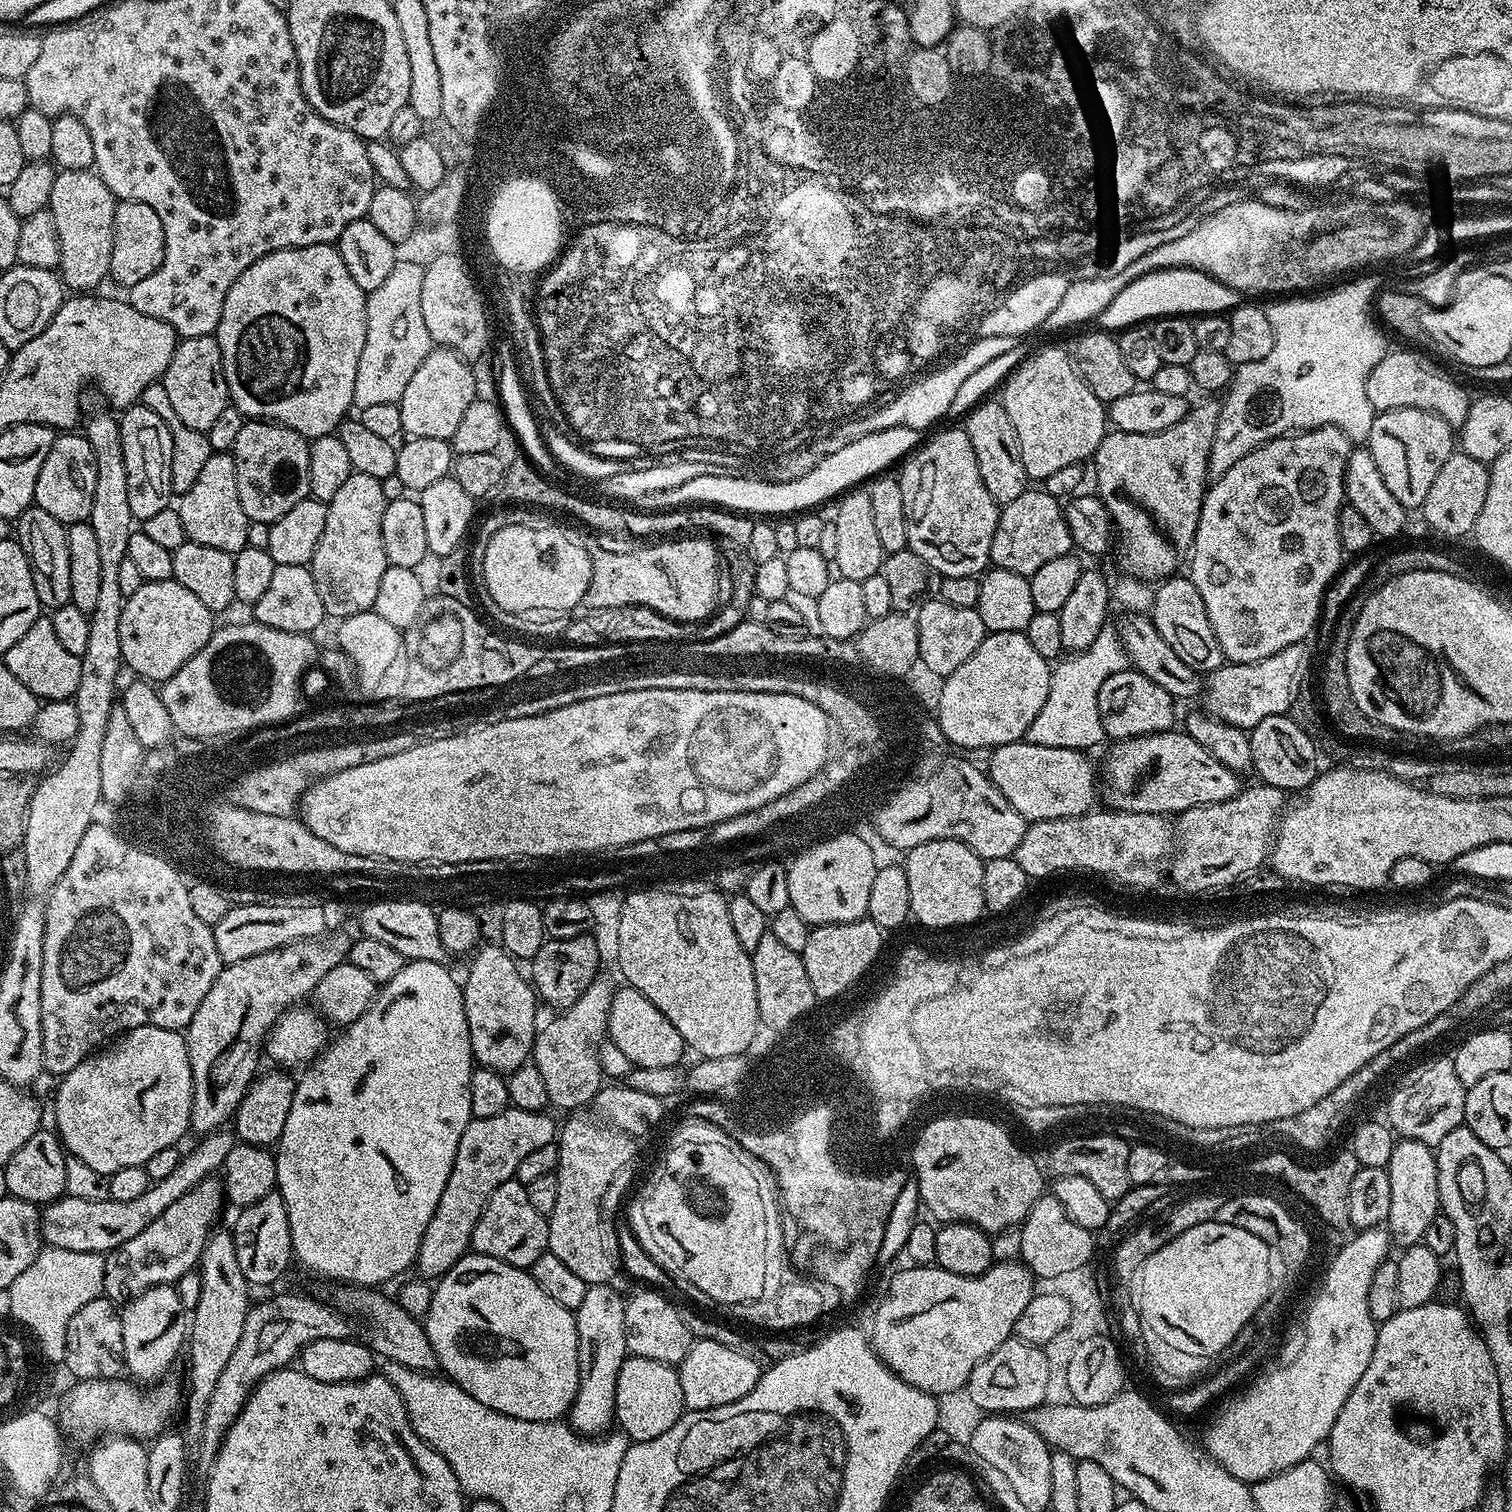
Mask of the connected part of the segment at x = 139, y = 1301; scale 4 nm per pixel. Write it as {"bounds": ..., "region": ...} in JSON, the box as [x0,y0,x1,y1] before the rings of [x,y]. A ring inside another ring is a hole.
{"bounds":[120,1284,190,1382],"region":[[[171,1284],[145,1288],[133,1296],[136,1297],[128,1305],[123,1305],[120,1314],[124,1366],[133,1381],[152,1382],[161,1374],[167,1373],[164,1371],[171,1366],[176,1355],[179,1352],[181,1355],[190,1327],[190,1316]]]}

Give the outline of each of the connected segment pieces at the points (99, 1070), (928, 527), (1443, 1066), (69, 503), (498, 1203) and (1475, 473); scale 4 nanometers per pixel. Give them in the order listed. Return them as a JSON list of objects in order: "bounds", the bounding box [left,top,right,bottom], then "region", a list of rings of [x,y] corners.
[{"bounds":[55,1024,192,1178],"region":[[[153,1024],[131,1028],[129,1032],[123,1033],[111,1041],[107,1046],[87,1056],[74,1070],[70,1070],[66,1075],[59,1077],[56,1088],[56,1125],[55,1131],[58,1133],[60,1143],[64,1145],[69,1157],[81,1160],[92,1172],[97,1172],[101,1178],[107,1178],[113,1172],[122,1170],[125,1166],[138,1166],[145,1164],[158,1150],[166,1150],[179,1145],[180,1139],[190,1132],[190,1106],[192,1105],[192,1075],[190,1074],[190,1058],[188,1057],[188,1041],[180,1032],[159,1028]]]},{"bounds":[898,427,1001,577],"region":[[[963,427],[948,428],[945,432],[937,434],[933,440],[925,439],[903,461],[904,469],[898,472],[898,479],[902,486],[902,502],[906,502],[906,534],[908,535],[908,547],[914,554],[918,554],[918,558],[925,560],[930,566],[934,566],[934,570],[940,573],[941,577],[946,576],[980,576],[981,573],[989,567],[990,564],[990,542],[994,542],[994,530],[998,526],[998,518],[1000,517],[1001,505],[990,494],[990,490],[986,490],[986,482],[982,482],[982,474],[978,474],[978,458],[974,458],[974,446],[970,446],[970,438],[964,433]]]},{"bounds":[1386,1059,1466,1146],"region":[[[1454,1059],[1428,1060],[1401,1078],[1388,1100],[1386,1120],[1397,1137],[1435,1146],[1450,1130],[1464,1124],[1465,1106],[1466,1085],[1458,1078],[1458,1070],[1454,1070]]]},{"bounds":[34,434,98,526],"region":[[[76,434],[57,435],[54,446],[50,446],[50,454],[46,454],[46,462],[42,462],[42,470],[38,470],[38,482],[34,482],[35,507],[46,510],[46,514],[58,518],[65,526],[88,520],[94,506],[94,481],[98,478],[94,450],[88,437],[72,435]]]},{"bounds":[471,1178,548,1270],"region":[[[513,1178],[502,1182],[502,1186],[490,1194],[482,1218],[478,1218],[478,1226],[474,1226],[471,1251],[525,1270],[531,1269],[540,1255],[548,1251],[548,1221],[534,1210],[525,1185]]]},{"bounds":[1422,450,1489,536],"region":[[[1459,450],[1453,451],[1442,470],[1434,477],[1422,509],[1424,520],[1440,536],[1464,536],[1473,531],[1478,514],[1482,514],[1482,502],[1486,502],[1489,465],[1475,460]]]}]

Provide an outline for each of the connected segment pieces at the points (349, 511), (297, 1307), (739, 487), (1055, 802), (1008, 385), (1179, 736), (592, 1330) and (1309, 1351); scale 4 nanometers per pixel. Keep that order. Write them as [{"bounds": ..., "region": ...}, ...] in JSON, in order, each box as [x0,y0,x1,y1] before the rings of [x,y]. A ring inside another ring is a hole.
[{"bounds":[310,472,389,618],"region":[[[353,472],[338,494],[327,501],[326,530],[322,530],[310,567],[314,586],[318,586],[318,595],[329,617],[343,618],[375,609],[378,585],[389,565],[382,546],[382,514],[386,501],[380,482],[378,478],[370,478],[370,474]]]},{"bounds":[198,1292,353,1469],"region":[[[284,1292],[281,1296],[272,1296],[269,1300],[262,1301],[261,1304],[253,1303],[248,1309],[246,1322],[242,1326],[242,1338],[238,1338],[238,1346],[234,1346],[234,1354],[230,1354],[230,1362],[226,1362],[226,1366],[222,1369],[218,1383],[214,1386],[214,1392],[210,1394],[210,1404],[206,1406],[206,1422],[202,1422],[202,1438],[198,1445],[201,1469],[211,1468],[229,1426],[242,1410],[244,1403],[248,1401],[248,1395],[256,1388],[258,1381],[278,1368],[289,1367],[310,1342],[322,1342],[322,1338],[349,1339],[353,1332],[348,1324],[351,1324],[349,1317],[338,1308],[326,1302],[322,1304],[310,1296],[299,1296],[296,1292]]]},{"bounds":[634,428,922,518],"region":[[[887,428],[881,432],[874,434],[866,434],[862,438],[858,438],[854,442],[850,442],[850,446],[842,446],[842,450],[830,454],[826,458],[822,458],[822,462],[818,462],[818,466],[814,466],[814,470],[810,470],[802,478],[791,480],[785,484],[771,484],[767,478],[758,480],[747,480],[740,478],[738,475],[728,477],[700,477],[693,478],[685,485],[679,485],[677,489],[665,490],[659,492],[659,495],[643,495],[634,501],[637,505],[641,505],[645,509],[666,508],[669,510],[679,509],[681,506],[715,506],[717,509],[731,510],[734,513],[755,514],[761,512],[761,517],[772,518],[768,516],[783,517],[785,514],[800,514],[805,510],[815,509],[816,504],[820,504],[823,500],[839,497],[841,494],[855,489],[857,486],[863,485],[865,482],[871,481],[873,478],[881,475],[892,463],[903,461],[921,443],[922,432],[918,428]]]},{"bounds":[986,742,1098,820],"region":[[[1017,742],[1000,745],[991,756],[986,771],[992,785],[1025,820],[1070,818],[1093,811],[1096,796],[1098,800],[1098,768],[1084,757],[1087,755],[1083,751]]]},{"bounds":[1002,348,1106,482],"region":[[[1044,348],[1027,357],[1024,363],[1004,381],[1002,403],[1014,430],[1018,430],[1018,446],[1022,446],[1022,466],[1026,466],[1029,481],[1042,482],[1050,474],[1062,470],[1062,466],[1078,464],[1095,457],[1106,431],[1106,405],[1086,386],[1076,371],[1073,357],[1060,348]]]},{"bounds":[1102,731,1242,817],"region":[[[1176,731],[1135,736],[1111,745],[1104,768],[1102,764],[1102,796],[1108,799],[1109,809],[1171,817],[1194,806],[1226,802],[1242,791],[1238,773],[1222,766],[1222,762],[1198,746],[1187,731]]]},{"bounds":[567,1283,630,1436],"region":[[[611,1283],[594,1284],[586,1290],[582,1306],[574,1313],[578,1330],[578,1394],[568,1409],[567,1419],[582,1436],[599,1436],[613,1427],[616,1418],[614,1394],[618,1386],[618,1370],[630,1353],[626,1346],[626,1303],[612,1289]]]},{"bounds":[1204,1227,1390,1486],"region":[[[1383,1227],[1365,1228],[1355,1235],[1333,1258],[1324,1285],[1308,1308],[1304,1345],[1292,1365],[1258,1377],[1204,1432],[1204,1451],[1249,1486],[1309,1459],[1312,1451],[1327,1441],[1350,1390],[1358,1386],[1358,1378],[1370,1366],[1378,1327],[1368,1305],[1370,1286],[1376,1268],[1389,1259],[1390,1237]]]}]

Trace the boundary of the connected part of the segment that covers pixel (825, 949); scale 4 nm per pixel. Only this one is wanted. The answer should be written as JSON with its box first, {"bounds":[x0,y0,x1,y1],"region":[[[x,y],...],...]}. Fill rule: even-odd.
{"bounds":[802,918,884,1001],"region":[[[867,918],[841,924],[815,925],[802,955],[806,978],[810,978],[817,1001],[832,1000],[847,988],[854,987],[867,974],[868,967],[879,958],[884,948],[884,936],[882,929]]]}

